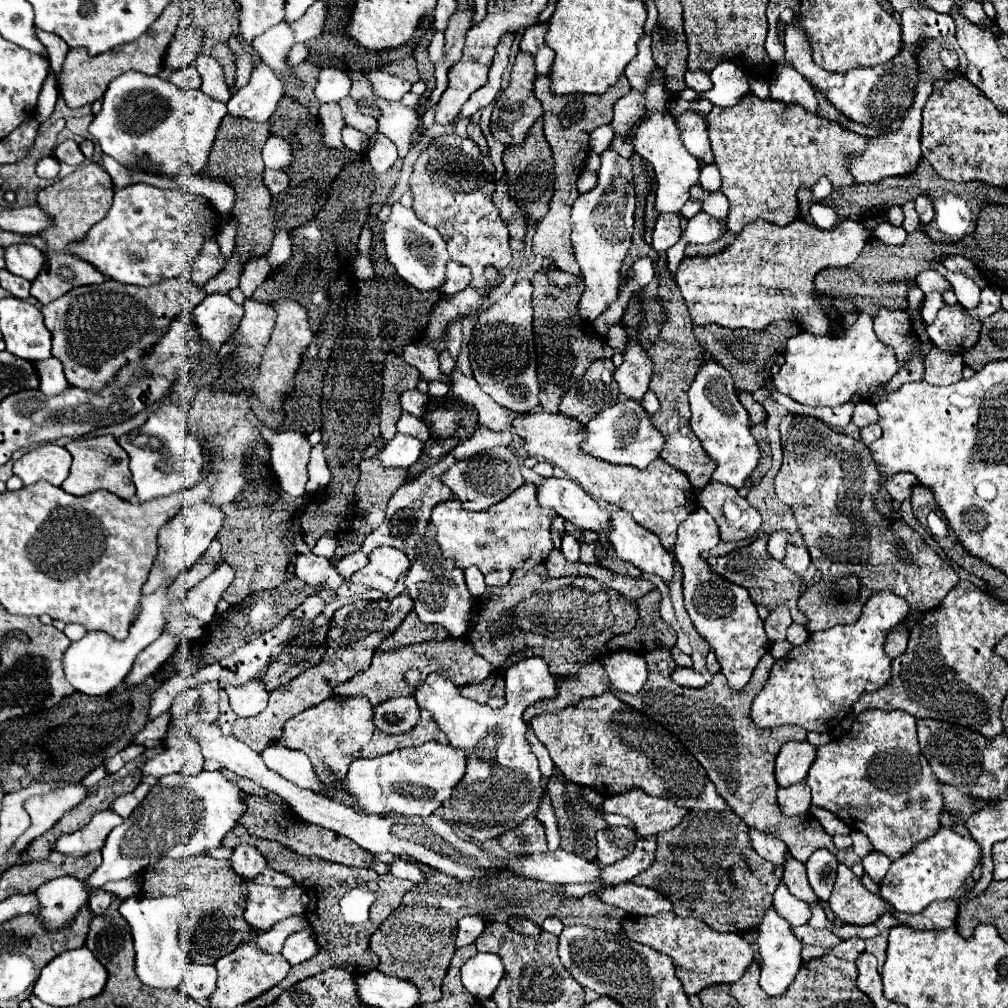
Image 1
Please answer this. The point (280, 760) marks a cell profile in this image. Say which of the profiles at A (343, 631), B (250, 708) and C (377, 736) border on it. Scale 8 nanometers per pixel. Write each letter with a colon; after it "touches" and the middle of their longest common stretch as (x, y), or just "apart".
A: touches (268, 746)
B: apart
C: touches (307, 757)

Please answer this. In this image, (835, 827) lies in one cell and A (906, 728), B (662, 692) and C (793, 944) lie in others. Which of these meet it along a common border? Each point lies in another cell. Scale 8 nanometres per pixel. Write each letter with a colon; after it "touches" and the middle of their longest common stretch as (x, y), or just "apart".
A: touches (833, 813)
B: touches (820, 824)
C: apart

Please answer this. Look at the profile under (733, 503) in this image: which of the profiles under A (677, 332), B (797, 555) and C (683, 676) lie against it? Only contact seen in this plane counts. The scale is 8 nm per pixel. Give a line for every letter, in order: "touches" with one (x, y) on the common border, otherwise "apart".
A: touches (703, 486)
B: apart
C: apart

